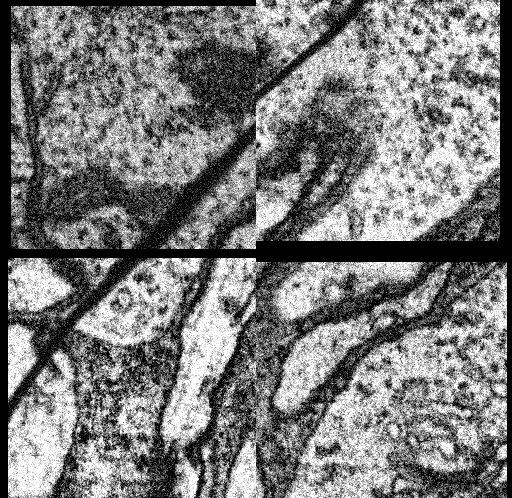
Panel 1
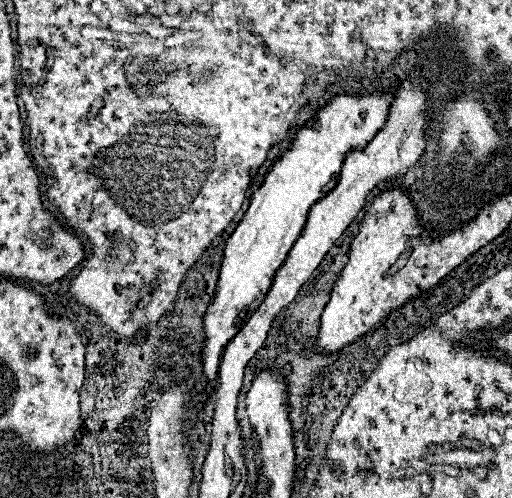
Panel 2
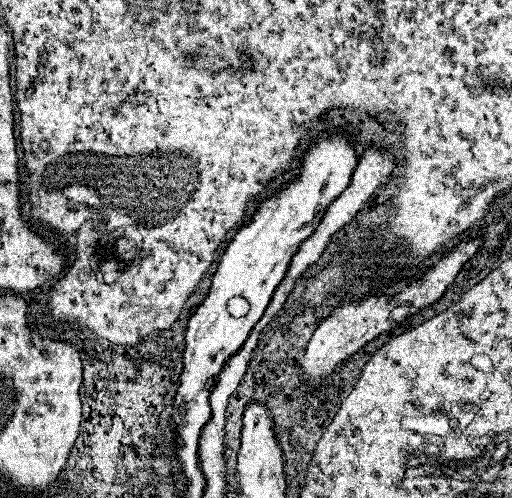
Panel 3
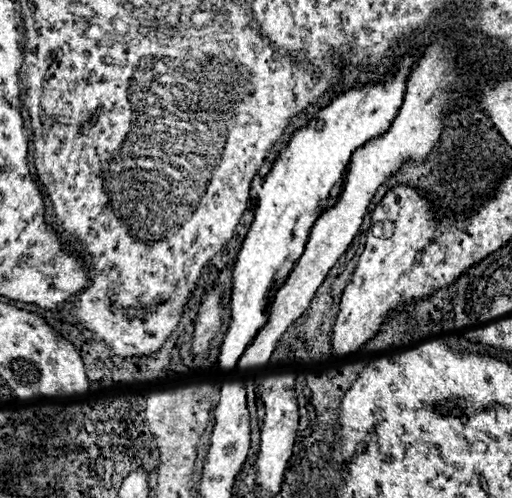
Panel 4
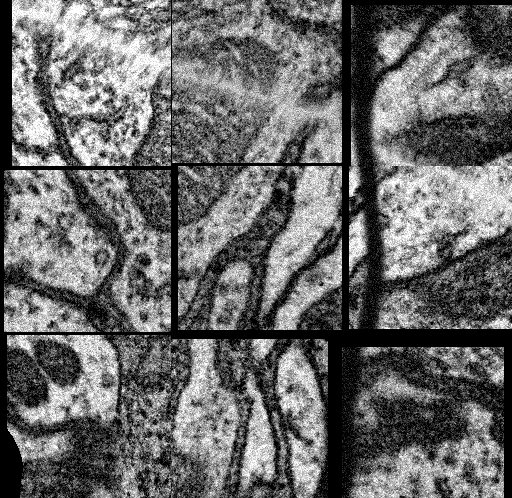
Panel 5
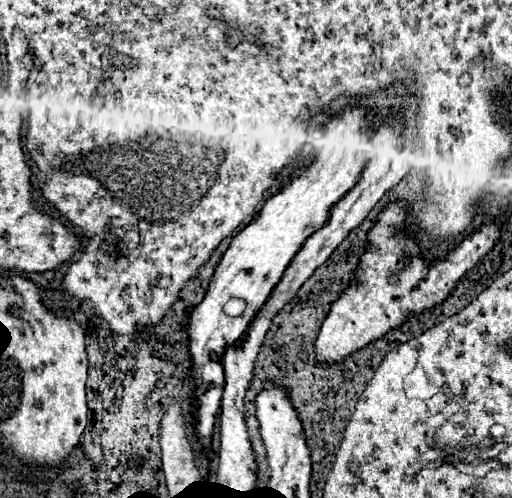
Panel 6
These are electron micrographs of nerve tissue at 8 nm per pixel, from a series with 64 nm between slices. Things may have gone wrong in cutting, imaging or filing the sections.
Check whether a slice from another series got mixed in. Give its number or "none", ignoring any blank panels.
none

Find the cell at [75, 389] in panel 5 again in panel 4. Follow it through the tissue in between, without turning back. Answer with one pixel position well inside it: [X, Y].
[19, 378]

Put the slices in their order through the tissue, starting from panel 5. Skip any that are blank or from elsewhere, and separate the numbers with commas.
5, 4, 2, 6, 3, 1

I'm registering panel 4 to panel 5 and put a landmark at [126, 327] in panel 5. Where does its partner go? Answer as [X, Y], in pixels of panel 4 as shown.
[101, 338]

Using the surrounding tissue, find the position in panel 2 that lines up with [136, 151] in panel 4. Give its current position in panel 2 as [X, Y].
[135, 142]

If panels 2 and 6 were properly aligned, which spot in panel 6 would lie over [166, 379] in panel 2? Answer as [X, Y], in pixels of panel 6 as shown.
[169, 376]

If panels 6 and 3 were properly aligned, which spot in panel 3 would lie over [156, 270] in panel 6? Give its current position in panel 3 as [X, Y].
[158, 273]

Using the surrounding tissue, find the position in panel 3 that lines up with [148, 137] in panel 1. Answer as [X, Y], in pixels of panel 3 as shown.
[125, 120]

